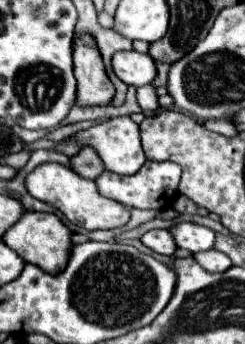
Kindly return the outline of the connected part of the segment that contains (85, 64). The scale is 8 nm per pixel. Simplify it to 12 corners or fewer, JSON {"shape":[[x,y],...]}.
{"shape":[[92,38],[74,40],[76,104],[110,106],[114,86]]}

